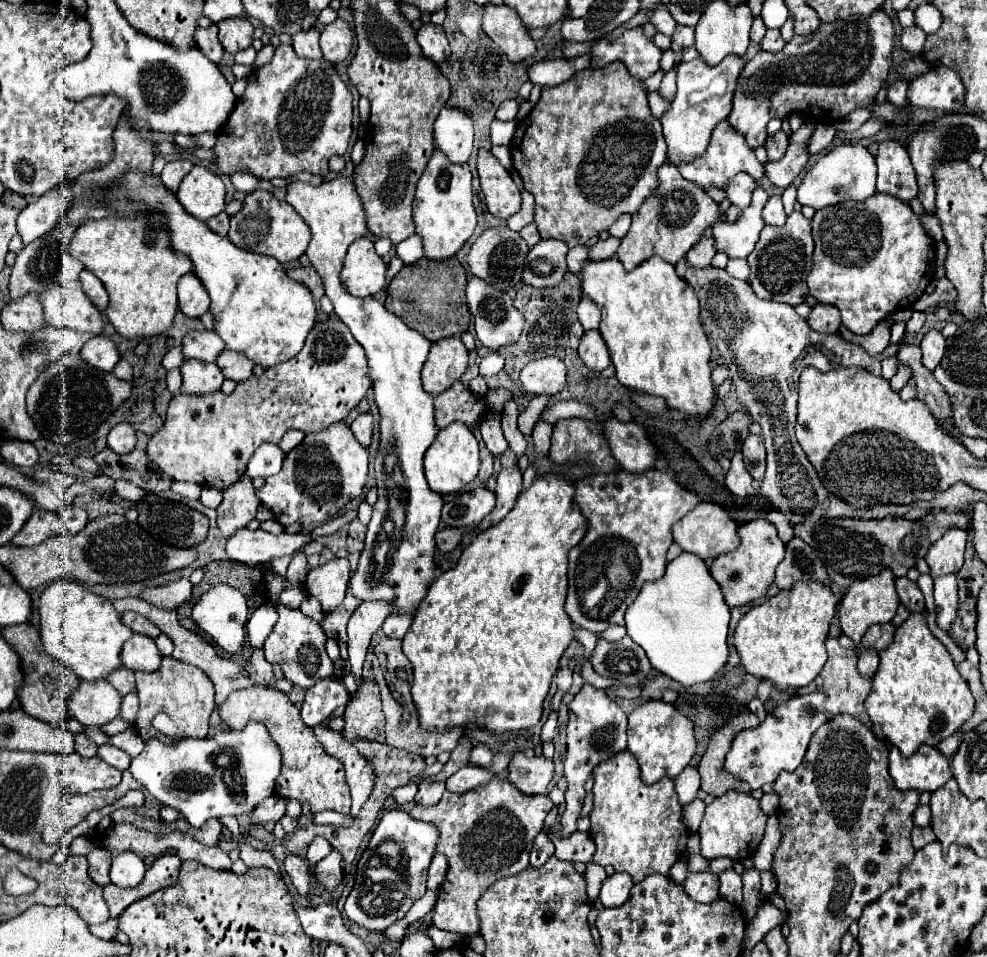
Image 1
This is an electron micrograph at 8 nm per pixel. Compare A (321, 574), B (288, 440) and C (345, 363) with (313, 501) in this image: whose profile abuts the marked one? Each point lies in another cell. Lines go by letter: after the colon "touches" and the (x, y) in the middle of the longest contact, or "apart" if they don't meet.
A: apart
B: touches (298, 445)
C: touches (325, 428)

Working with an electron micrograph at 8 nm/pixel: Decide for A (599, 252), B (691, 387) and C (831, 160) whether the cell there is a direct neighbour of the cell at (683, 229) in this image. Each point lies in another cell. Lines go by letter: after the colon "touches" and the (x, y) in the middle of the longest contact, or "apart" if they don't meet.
A: touches (618, 247)
B: touches (643, 262)
C: apart

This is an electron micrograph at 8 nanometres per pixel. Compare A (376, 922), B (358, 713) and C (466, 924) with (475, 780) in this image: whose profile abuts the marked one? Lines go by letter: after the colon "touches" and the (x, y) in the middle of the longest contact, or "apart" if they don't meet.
A: apart
B: apart
C: touches (470, 790)

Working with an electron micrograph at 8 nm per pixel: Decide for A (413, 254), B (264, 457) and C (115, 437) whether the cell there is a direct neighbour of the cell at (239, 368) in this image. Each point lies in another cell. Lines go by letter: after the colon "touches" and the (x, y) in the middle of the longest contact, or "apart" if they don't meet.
A: apart
B: apart
C: apart

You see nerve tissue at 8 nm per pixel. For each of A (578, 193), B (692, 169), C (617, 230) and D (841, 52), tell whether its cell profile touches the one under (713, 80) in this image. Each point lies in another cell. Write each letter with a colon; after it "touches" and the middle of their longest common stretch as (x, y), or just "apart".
A: touches (665, 141)
B: touches (706, 145)
C: apart
D: touches (735, 88)

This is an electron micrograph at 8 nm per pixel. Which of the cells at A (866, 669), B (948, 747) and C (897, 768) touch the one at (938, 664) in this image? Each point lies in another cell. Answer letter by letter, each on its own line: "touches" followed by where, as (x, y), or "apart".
A: touches (877, 666)
B: touches (946, 738)
C: touches (914, 751)

